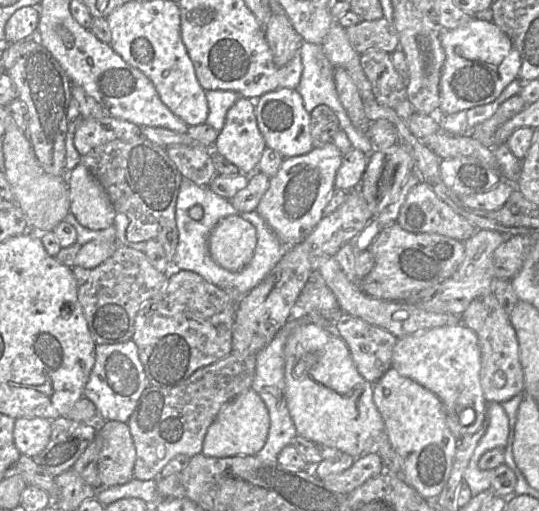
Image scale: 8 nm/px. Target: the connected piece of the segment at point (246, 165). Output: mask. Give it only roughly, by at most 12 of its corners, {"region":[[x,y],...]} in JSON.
{"region":[[240,96],[213,151],[252,175],[266,148],[255,101]]}

